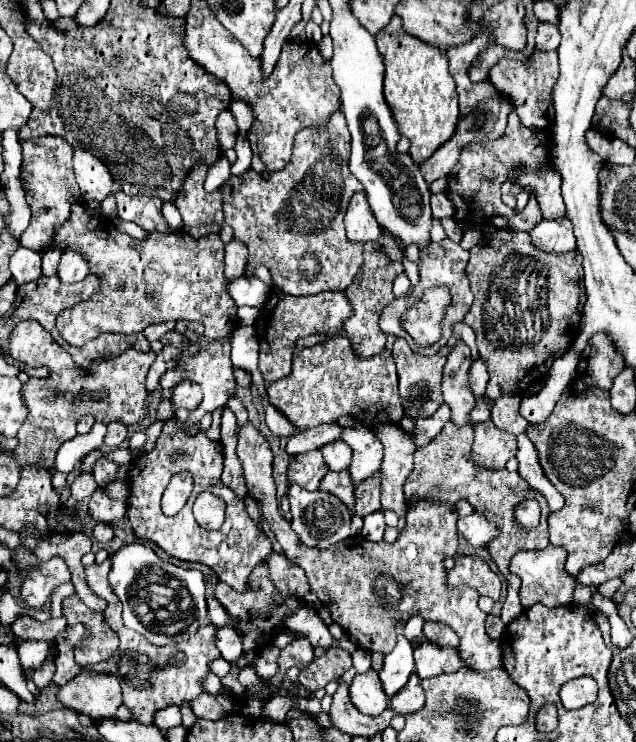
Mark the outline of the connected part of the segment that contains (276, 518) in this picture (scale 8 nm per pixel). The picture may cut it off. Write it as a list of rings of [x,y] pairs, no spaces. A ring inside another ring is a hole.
[[[247,423],[239,433],[237,457],[243,465],[243,477],[251,495],[261,503],[261,513],[275,533],[289,561],[299,565],[309,579],[311,591],[331,609],[331,617],[361,649],[387,653],[393,651],[395,623],[407,621],[419,613],[425,621],[441,621],[453,627],[459,637],[459,657],[473,671],[491,671],[501,667],[501,643],[485,631],[485,617],[477,607],[479,593],[471,587],[449,587],[443,561],[457,553],[457,511],[451,503],[421,499],[409,505],[407,525],[395,543],[373,543],[359,537],[345,539],[329,549],[307,547],[293,533],[289,521],[279,511],[273,483],[273,453],[267,439]]]

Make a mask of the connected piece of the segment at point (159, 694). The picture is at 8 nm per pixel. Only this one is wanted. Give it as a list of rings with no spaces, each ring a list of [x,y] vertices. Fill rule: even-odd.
[[[109,559],[101,565],[89,565],[85,567],[85,581],[89,589],[107,601],[107,607],[103,611],[105,623],[117,633],[119,647],[115,655],[95,667],[97,673],[111,673],[119,679],[123,689],[123,705],[127,705],[133,713],[133,717],[141,723],[153,723],[153,713],[159,709],[165,709],[169,705],[183,705],[185,701],[195,699],[203,689],[199,687],[199,681],[209,673],[209,663],[219,657],[219,651],[215,651],[215,627],[203,625],[193,637],[189,637],[185,643],[169,643],[165,647],[151,645],[143,635],[129,631],[121,621],[121,607],[119,599],[111,595],[111,587],[107,583],[107,571],[111,569]]]

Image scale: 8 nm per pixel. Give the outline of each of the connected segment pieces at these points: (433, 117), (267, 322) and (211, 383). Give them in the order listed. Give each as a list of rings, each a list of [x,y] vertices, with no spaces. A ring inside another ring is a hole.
[[[397,17],[379,31],[375,43],[385,65],[385,101],[393,113],[399,133],[411,141],[411,159],[421,165],[433,155],[433,151],[451,139],[459,119],[455,81],[447,71],[447,55],[439,47],[407,35]]]
[[[273,287],[269,301],[259,311],[259,317],[255,321],[259,337],[259,371],[263,375],[263,381],[271,385],[291,373],[293,347],[297,339],[303,339],[315,331],[323,331],[333,337],[337,331],[341,331],[341,323],[347,319],[347,315],[351,315],[351,305],[347,303],[347,295],[343,291],[325,291],[315,297],[293,297]]]
[[[212,341],[199,347],[199,351],[195,355],[189,355],[185,357],[185,361],[181,365],[177,365],[175,369],[169,369],[161,375],[161,387],[163,389],[173,389],[175,385],[179,385],[181,381],[193,381],[197,385],[201,385],[203,389],[203,403],[199,405],[197,411],[191,413],[191,419],[193,421],[201,421],[201,417],[205,413],[211,413],[215,411],[217,407],[225,407],[225,403],[235,395],[235,379],[231,377],[231,359],[229,359],[229,353],[231,353],[231,343],[224,341]]]

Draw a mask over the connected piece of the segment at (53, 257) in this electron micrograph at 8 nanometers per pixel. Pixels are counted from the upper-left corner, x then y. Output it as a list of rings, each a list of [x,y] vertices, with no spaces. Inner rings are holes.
[[[51,249],[51,251],[43,253],[41,257],[43,257],[43,265],[41,265],[43,275],[45,275],[45,277],[51,277],[51,275],[55,273],[55,267],[57,267],[57,261],[59,261],[59,257],[61,257],[61,251],[59,251],[59,249]]]

